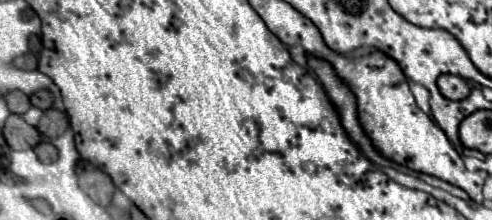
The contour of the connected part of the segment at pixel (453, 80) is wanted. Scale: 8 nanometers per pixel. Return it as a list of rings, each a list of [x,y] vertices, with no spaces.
[[[442,74],[438,78],[438,88],[448,100],[464,100],[470,94],[470,84],[456,74]]]

